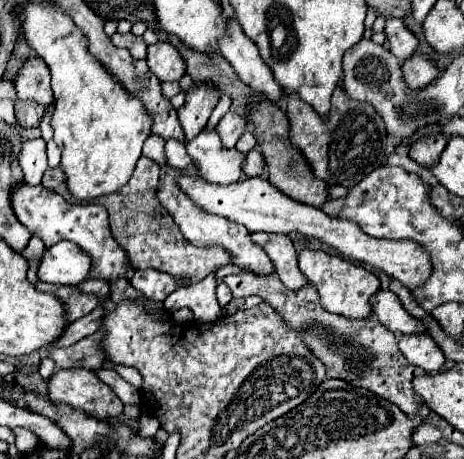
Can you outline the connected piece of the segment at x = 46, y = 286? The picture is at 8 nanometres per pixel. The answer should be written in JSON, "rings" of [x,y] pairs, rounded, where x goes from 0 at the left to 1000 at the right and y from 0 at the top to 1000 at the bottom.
{"rings":[[[80,617],[84,634],[101,634],[114,638],[119,647],[127,647],[127,656],[136,664],[144,664],[144,699],[166,699],[170,691],[196,682],[209,664],[213,651],[205,643],[183,643],[157,625],[136,625],[136,621],[110,621],[110,617]]]}

